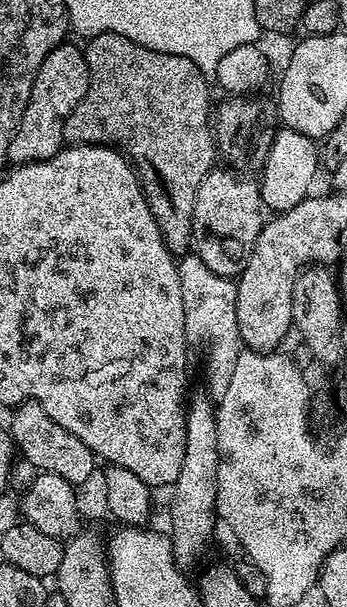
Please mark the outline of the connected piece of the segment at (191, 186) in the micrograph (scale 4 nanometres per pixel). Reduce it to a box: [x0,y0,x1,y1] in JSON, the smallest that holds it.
[64,34,217,254]

